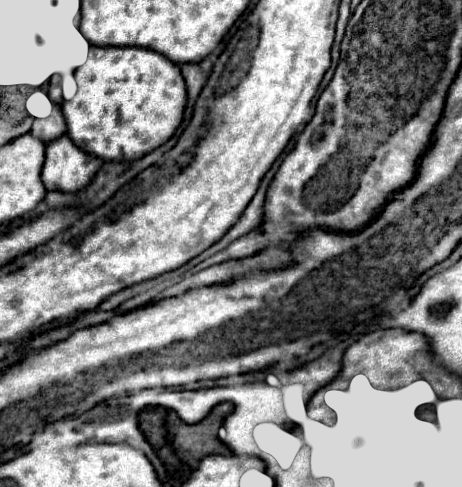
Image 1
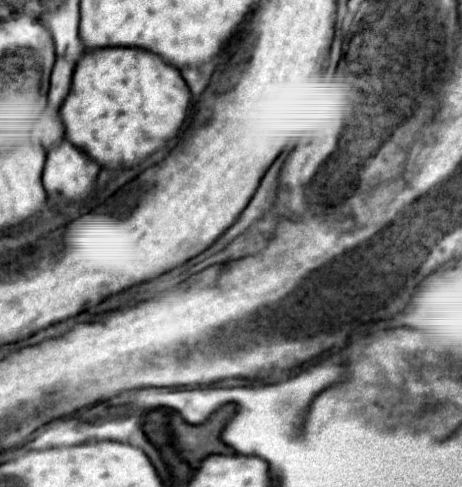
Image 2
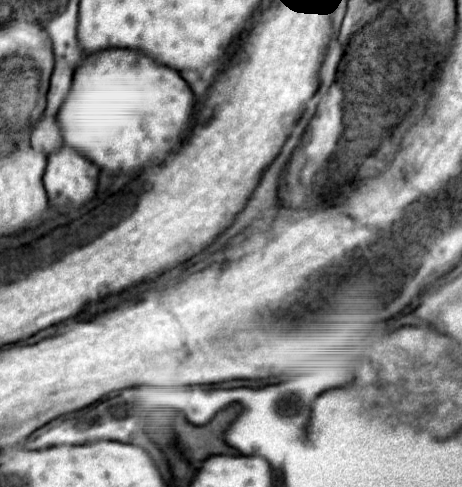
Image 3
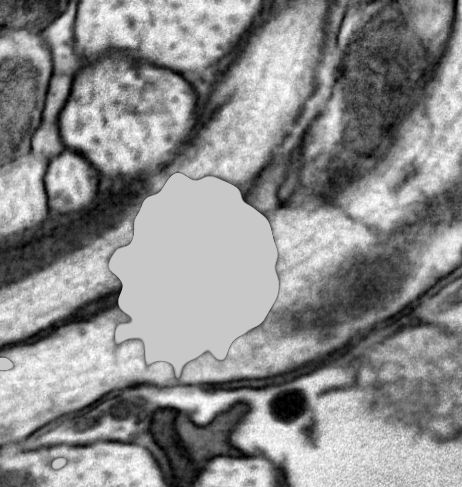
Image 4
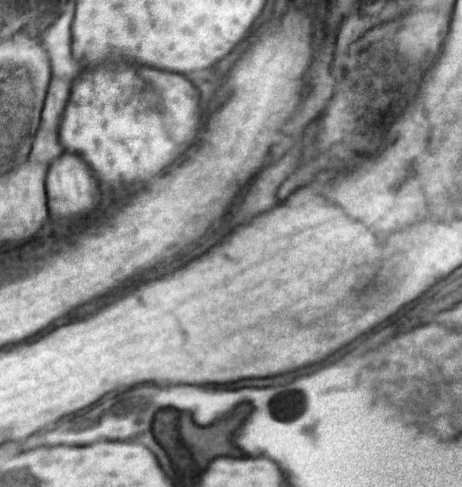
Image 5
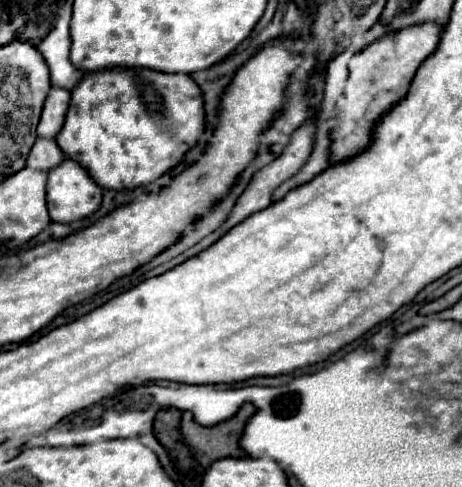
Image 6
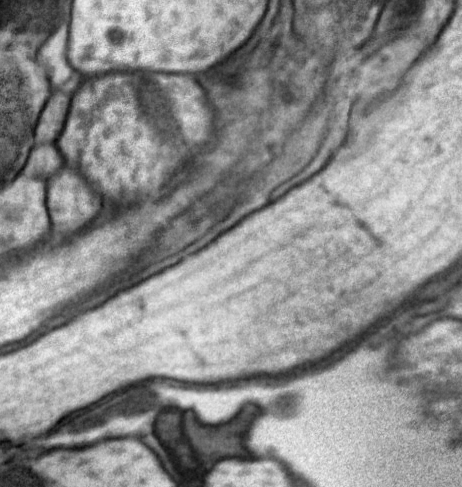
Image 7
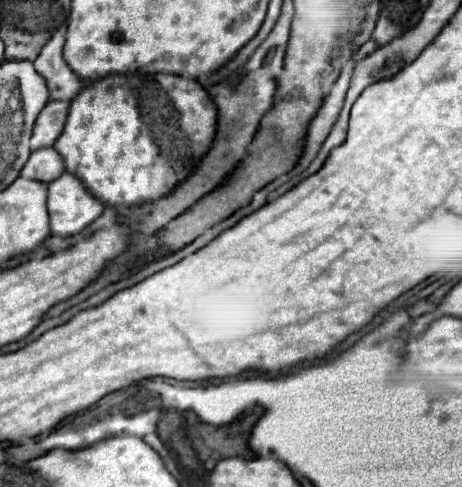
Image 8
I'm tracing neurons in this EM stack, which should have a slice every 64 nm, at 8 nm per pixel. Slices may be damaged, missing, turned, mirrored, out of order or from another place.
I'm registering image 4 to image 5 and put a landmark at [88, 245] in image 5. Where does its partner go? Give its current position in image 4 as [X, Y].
[88, 245]

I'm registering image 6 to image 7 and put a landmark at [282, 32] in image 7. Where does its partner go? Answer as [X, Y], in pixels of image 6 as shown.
[282, 32]

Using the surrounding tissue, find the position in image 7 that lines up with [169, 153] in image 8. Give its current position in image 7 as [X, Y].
[169, 153]

